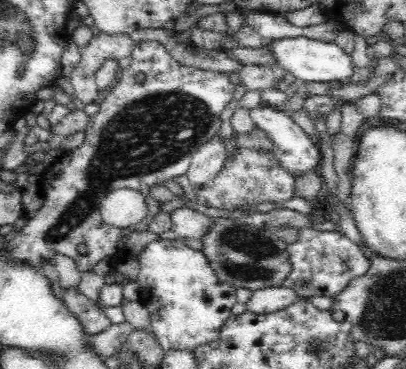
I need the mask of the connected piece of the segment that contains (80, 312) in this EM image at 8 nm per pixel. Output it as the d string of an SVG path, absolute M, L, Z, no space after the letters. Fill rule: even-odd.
M78 286L62 289L61 298L70 312L79 318L86 334L95 335L104 332L111 325L98 303L88 299L78 290Z

